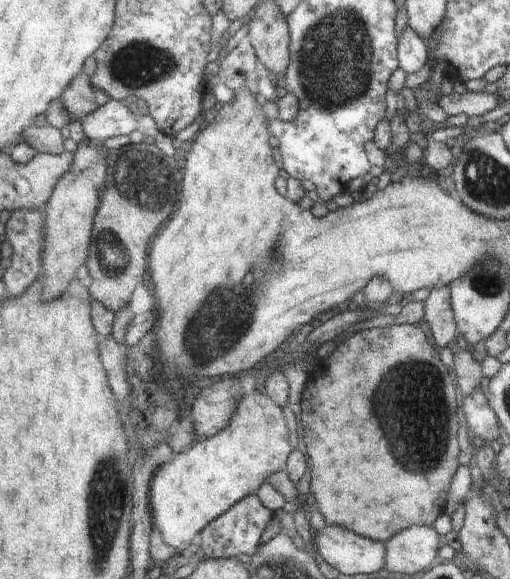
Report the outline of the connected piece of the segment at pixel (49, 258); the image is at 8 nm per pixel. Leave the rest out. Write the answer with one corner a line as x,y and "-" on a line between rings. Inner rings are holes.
85,139
77,149
74,171
60,179
52,195
46,223
46,253
44,253
44,301
63,297
77,279
80,267
90,260
90,245
93,243
94,225
102,205
104,189
108,180
108,155
110,150
98,140

